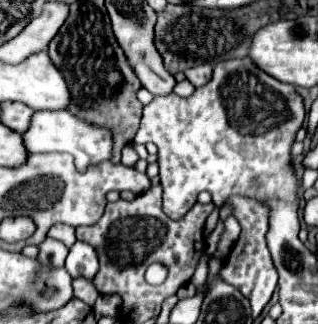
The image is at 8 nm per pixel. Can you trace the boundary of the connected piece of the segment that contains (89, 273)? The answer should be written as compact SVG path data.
M75 242L69 250L65 268L71 274L71 278L93 280L99 270L99 260L97 260L95 250L85 242Z

